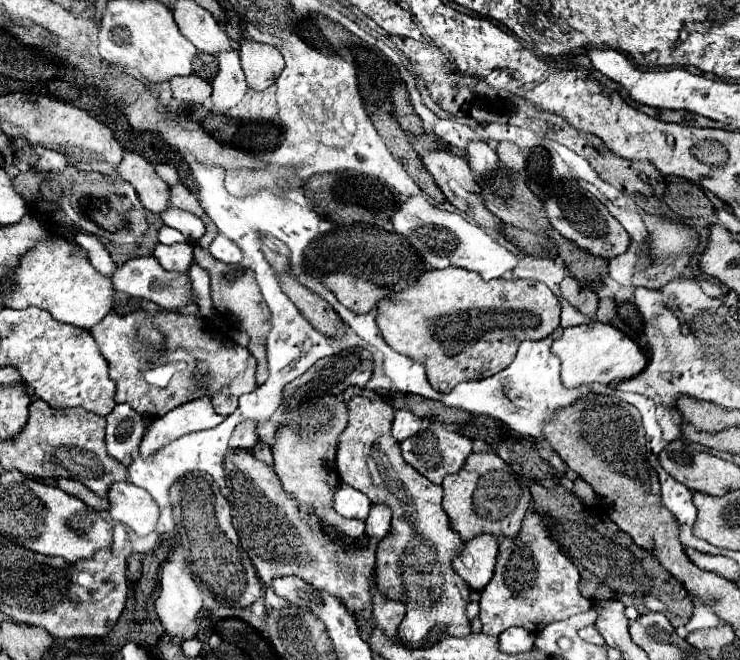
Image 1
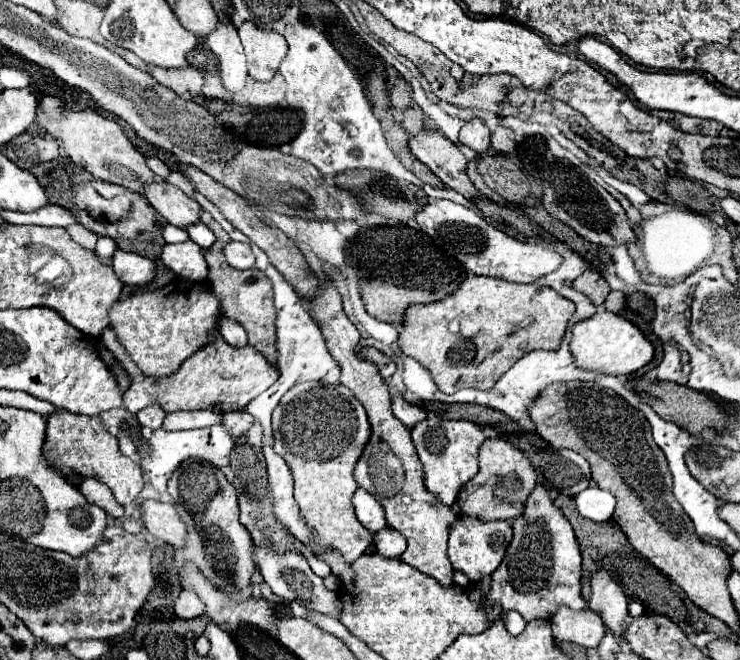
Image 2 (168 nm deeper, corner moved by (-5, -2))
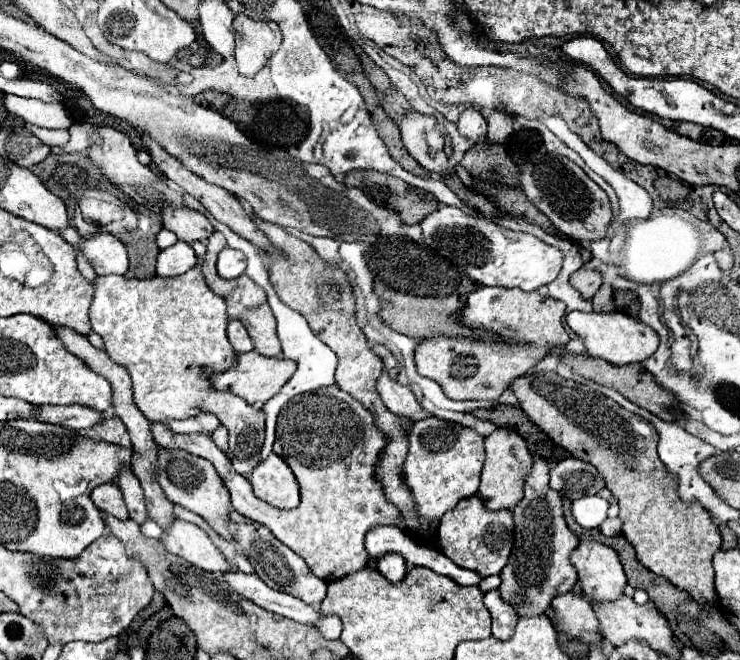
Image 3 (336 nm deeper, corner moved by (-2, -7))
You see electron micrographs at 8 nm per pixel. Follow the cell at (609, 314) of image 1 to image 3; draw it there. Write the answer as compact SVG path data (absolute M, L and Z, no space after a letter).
M601 284L601 288L595 292L595 298L591 302L595 312L605 312L605 308L613 302L613 288L609 284Z

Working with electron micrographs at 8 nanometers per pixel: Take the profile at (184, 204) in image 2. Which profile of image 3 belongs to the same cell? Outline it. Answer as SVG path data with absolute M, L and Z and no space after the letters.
M163 208L163 228L175 232L175 236L187 244L195 240L207 240L213 234L213 226L209 220L191 210L191 208Z

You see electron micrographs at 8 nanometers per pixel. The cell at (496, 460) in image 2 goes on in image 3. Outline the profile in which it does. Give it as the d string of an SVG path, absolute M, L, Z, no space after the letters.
M497 428L491 436L485 438L485 454L487 458L481 472L479 496L485 500L485 506L491 510L499 510L499 508L513 510L523 498L523 482L533 464L527 442L515 430Z

